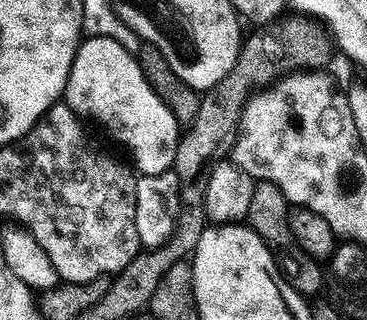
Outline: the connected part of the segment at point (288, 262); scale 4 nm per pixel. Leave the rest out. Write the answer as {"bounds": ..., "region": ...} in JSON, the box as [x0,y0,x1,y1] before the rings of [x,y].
{"bounds":[246,181,323,299],"region":[[[259,181],[255,184],[252,191],[251,202],[248,206],[248,215],[246,221],[250,228],[264,239],[266,246],[274,254],[274,261],[278,264],[278,269],[282,277],[291,285],[296,292],[301,293],[307,299],[314,299],[323,291],[322,289],[322,269],[320,261],[306,254],[299,245],[296,238],[293,237],[292,227],[290,226],[290,215],[292,209],[286,200],[286,196],[267,181]]]}

